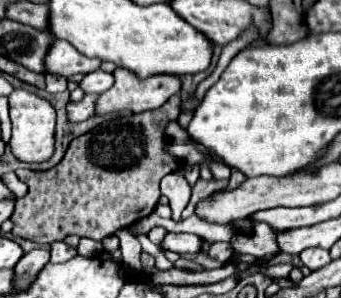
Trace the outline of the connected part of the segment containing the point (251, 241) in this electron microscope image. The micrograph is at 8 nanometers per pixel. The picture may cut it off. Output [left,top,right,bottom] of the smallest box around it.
[231,217,279,257]

